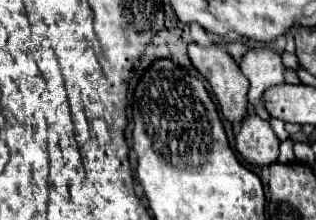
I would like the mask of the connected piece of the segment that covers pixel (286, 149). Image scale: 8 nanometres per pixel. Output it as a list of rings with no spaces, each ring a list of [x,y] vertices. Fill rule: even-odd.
[[[287,139],[281,142],[279,147],[279,163],[288,163],[295,161],[295,156],[293,154],[293,142],[291,139]]]

